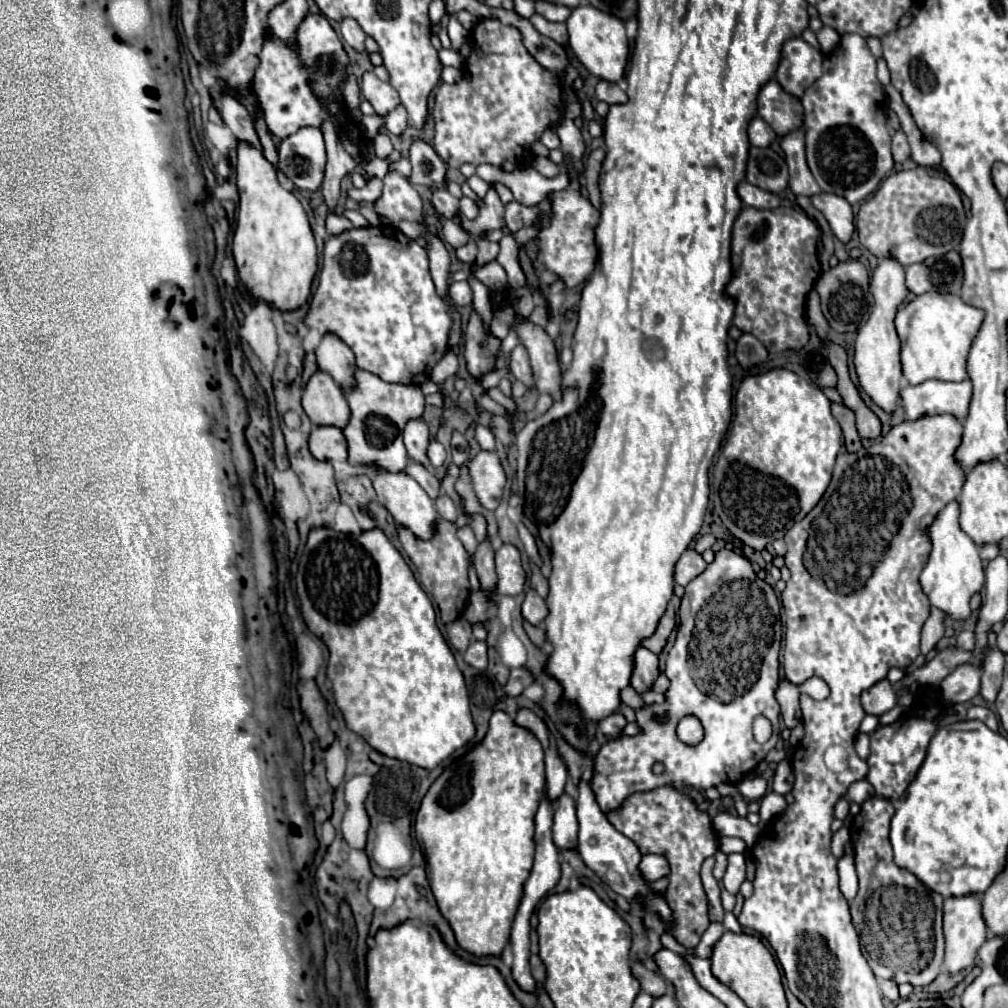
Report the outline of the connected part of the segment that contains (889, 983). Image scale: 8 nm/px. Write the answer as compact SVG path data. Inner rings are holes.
M882 980L880 982L880 988L882 988L882 992L884 992L884 996L888 998L888 1000L892 1000L892 1002L896 1002L900 996L898 996L898 984L894 982L894 980Z

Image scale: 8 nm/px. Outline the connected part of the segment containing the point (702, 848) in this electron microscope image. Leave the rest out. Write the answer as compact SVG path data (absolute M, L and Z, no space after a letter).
M664 786L652 792L630 796L618 812L610 812L608 820L628 836L642 854L662 854L670 862L670 886L666 888L666 898L674 910L676 928L672 936L688 948L694 948L702 932L710 926L708 920L708 900L700 882L700 866L704 858L714 856L718 850L718 838L706 812L698 812L696 804L682 792Z

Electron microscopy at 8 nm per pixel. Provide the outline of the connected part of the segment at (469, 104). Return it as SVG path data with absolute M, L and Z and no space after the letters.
M480 20L472 30L474 52L466 58L464 70L472 78L474 92L452 92L452 84L440 84L434 96L434 150L438 156L452 168L458 168L464 162L472 164L496 164L502 166L504 160L520 164L526 160L532 150L530 144L540 138L546 128L552 128L564 116L564 104L560 100L562 82L552 72L542 68L524 48L522 36L514 26L504 26L498 20Z

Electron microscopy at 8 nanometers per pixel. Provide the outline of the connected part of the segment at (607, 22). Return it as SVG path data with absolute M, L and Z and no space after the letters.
M578 6L572 10L570 18L566 20L566 28L568 28L568 36L570 36L568 44L570 44L576 60L592 76L598 76L606 82L618 82L624 76L630 48L628 48L624 24L618 18L604 14L592 6Z

